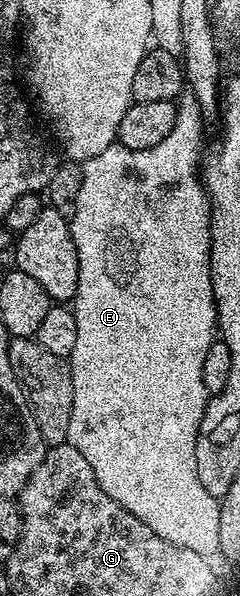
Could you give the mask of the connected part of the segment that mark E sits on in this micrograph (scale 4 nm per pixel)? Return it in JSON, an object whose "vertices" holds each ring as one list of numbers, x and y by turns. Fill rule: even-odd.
{"vertices":[[189,90,183,91,178,97,176,107,178,109,176,122,168,138,164,138,164,142,156,142,156,146,148,150,128,150,123,144,115,142,108,146,108,150,104,150,104,154,96,154,96,158,88,158,82,164,80,194,76,198,74,215,69,217,72,242,76,242,76,254,80,262,80,282,78,293,72,301,72,311,76,318,76,347,68,357,72,374,72,422,68,422,68,443,76,450,80,450,80,454,84,454,104,494,120,502,124,510,136,514,136,518,147,524,156,536,176,546,196,550,196,554,201,556,209,557,210,552,212,554,218,552,220,510,219,501,212,494,208,494,208,490,204,490,198,477,196,438,208,399,202,381,204,358,208,354,208,346,212,346,216,338,218,311,210,277,210,202,206,198,206,190,200,175,200,157,203,155,202,127,204,127,202,111]]}

